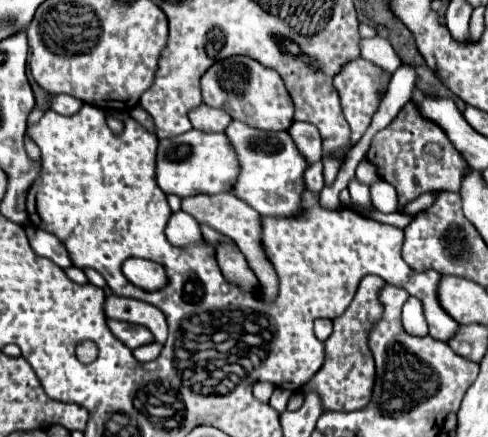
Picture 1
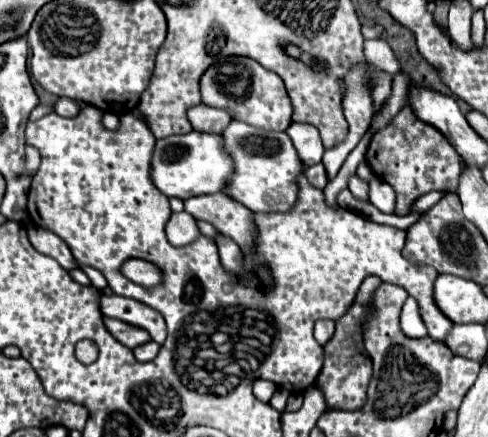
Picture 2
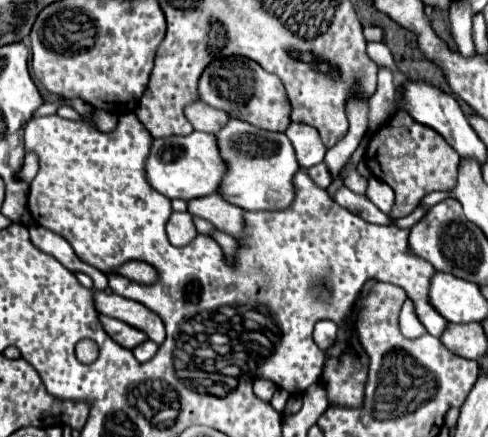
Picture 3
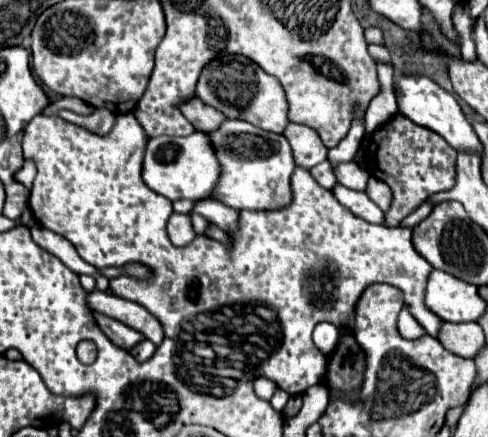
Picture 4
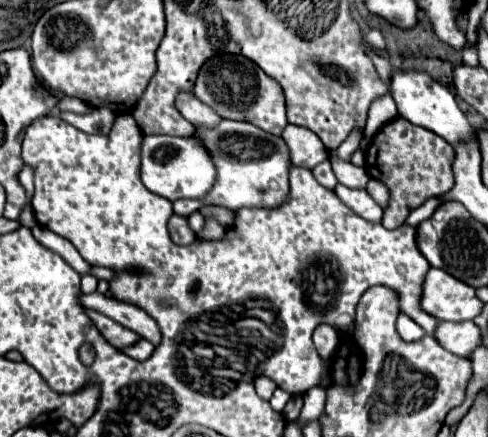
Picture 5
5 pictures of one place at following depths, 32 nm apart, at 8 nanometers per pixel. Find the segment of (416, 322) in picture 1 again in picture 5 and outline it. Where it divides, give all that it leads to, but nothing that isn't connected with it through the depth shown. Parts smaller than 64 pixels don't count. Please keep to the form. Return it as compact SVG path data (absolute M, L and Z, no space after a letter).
M404 312L398 316L398 322L396 322L396 328L398 328L398 334L406 340L406 342L414 342L414 340L420 340L426 332L424 328L420 328L410 316L406 316Z

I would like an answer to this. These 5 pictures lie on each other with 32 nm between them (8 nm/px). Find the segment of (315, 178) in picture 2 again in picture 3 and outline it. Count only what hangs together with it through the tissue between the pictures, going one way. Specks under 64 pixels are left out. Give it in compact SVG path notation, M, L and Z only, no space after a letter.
M322 162L322 164L316 164L316 166L312 166L312 168L308 168L306 172L308 172L308 176L312 178L312 182L318 184L320 188L328 188L328 184L332 182L332 176L330 176L330 172L328 172L328 168L326 168L324 162Z

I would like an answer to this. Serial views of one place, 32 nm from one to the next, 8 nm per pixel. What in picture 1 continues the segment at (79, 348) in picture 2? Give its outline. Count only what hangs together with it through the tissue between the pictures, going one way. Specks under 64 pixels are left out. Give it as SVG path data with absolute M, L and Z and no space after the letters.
M84 342L76 348L76 356L80 362L92 362L92 360L96 360L96 354L98 354L98 350L96 350L96 344L92 344L92 342Z

